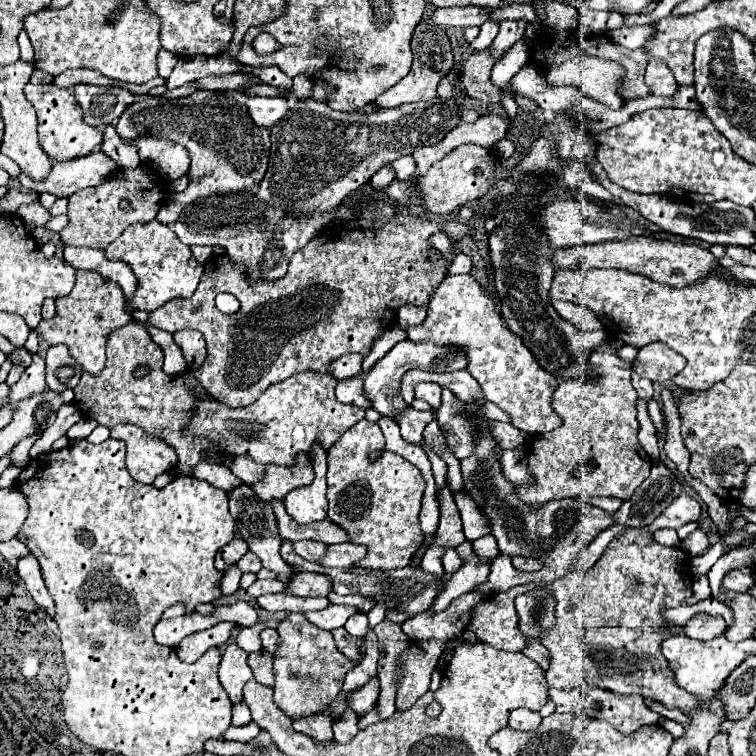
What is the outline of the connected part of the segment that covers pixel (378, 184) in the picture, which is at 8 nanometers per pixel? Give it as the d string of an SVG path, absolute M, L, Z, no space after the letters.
M387 165L387 167L379 169L379 171L371 177L371 185L373 185L373 189L377 189L377 191L385 191L385 189L391 185L393 179L395 179L395 173L393 173L393 169Z

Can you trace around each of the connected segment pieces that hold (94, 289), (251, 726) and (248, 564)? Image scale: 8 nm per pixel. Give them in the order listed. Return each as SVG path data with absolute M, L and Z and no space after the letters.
M77 269L73 291L61 299L55 299L55 305L55 315L49 321L41 321L37 331L41 329L41 335L49 345L67 345L71 357L83 367L83 371L99 375L105 367L107 337L133 321L125 307L121 285L105 279L99 271Z
M247 723L243 727L229 727L223 733L223 739L225 741L251 741L253 737L257 737L257 733L259 733L257 723Z
M247 551L237 565L243 573L257 573L261 569L261 561L257 559L257 555L253 555L253 551Z

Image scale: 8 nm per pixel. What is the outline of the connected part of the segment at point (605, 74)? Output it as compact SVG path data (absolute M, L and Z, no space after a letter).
M579 55L557 67L549 67L547 79L553 85L577 85L591 99L619 111L625 99L619 97L619 83L625 69L609 59Z

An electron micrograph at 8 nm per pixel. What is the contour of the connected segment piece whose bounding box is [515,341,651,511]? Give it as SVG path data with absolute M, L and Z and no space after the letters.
M615 341L611 347L595 349L589 355L589 367L595 371L593 379L565 379L555 391L555 413L561 417L563 425L555 431L535 435L527 451L527 467L533 475L533 483L519 487L515 485L515 495L527 503L533 511L547 501L565 499L565 497L619 497L629 499L633 491L649 477L651 461L641 457L639 449L639 421L637 421L637 391L631 385L631 365L621 361L615 349L621 347L621 341Z

